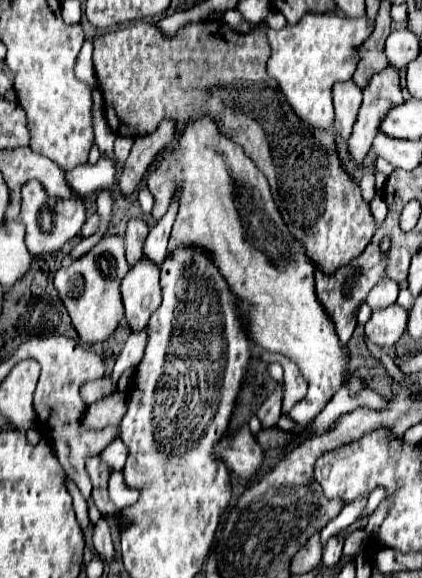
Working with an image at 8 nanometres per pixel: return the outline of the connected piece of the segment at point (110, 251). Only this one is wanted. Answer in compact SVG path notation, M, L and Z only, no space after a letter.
M105 236L101 238L85 256L73 260L69 266L63 266L55 274L55 288L73 320L73 326L79 338L85 344L95 344L107 340L117 324L123 318L123 302L121 302L121 278L129 272L129 264L125 260L123 238Z

